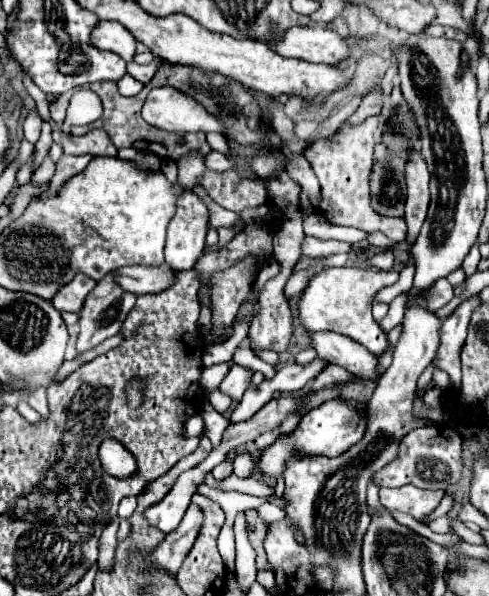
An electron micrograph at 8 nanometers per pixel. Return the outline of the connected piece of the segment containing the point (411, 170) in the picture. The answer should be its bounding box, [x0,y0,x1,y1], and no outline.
[406,151,428,245]

